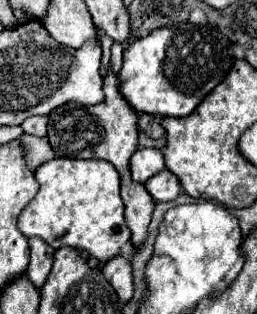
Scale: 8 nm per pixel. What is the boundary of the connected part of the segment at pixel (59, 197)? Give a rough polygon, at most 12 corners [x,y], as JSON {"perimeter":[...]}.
{"perimeter":[[54,157],[24,237],[116,257],[130,241],[110,163]]}

